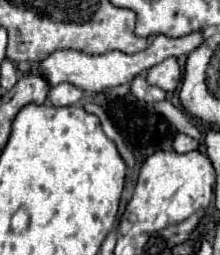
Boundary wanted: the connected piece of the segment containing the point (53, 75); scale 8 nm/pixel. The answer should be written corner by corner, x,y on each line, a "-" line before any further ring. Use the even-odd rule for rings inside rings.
190,33
184,37
168,37
168,35
156,35
150,39
150,45
140,51
140,53
120,53
120,51
110,51
104,55
88,55
88,53
78,53
78,51
56,51
48,59
40,63
16,63
18,71
24,73
26,69
38,69
38,73
46,73
46,79
50,81
50,87
60,85
60,83
72,83
82,91
92,91
100,93
108,87
118,87
124,83
130,83
136,75
146,73
150,67
162,63
168,57
182,57
194,51
198,45
204,43
202,33

